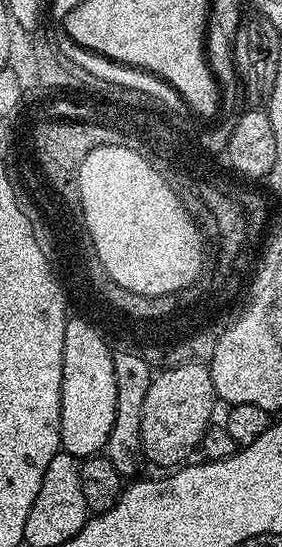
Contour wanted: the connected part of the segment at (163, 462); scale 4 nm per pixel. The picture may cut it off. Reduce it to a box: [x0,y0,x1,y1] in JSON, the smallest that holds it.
[141,362,215,468]

